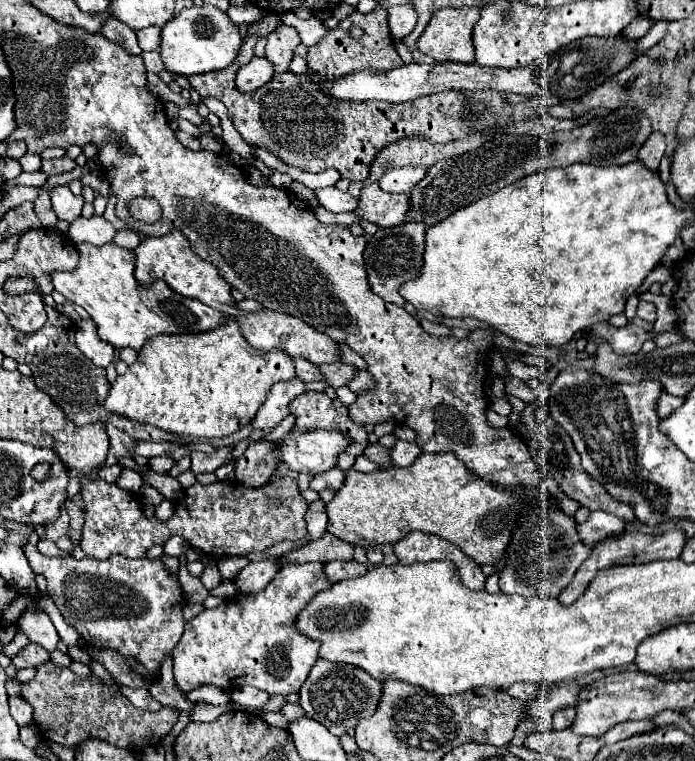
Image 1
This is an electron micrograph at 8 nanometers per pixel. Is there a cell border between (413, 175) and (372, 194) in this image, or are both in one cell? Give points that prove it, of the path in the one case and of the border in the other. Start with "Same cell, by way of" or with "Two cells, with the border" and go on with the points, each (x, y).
Two cells, with the border (378, 183), (383, 192), (390, 192), (391, 194), (408, 194)

